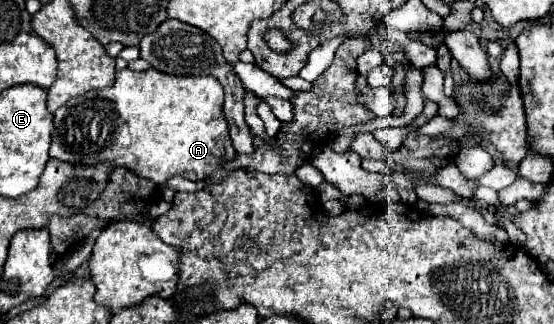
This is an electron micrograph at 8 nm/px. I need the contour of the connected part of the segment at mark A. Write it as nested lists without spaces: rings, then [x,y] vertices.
[[[124,68],[122,72],[116,72],[114,86],[90,90],[68,100],[54,112],[54,124],[54,144],[50,146],[52,158],[82,164],[114,160],[114,164],[130,168],[156,184],[164,184],[176,174],[194,182],[206,180],[210,174],[224,170],[224,164],[236,156],[228,120],[224,116],[224,88],[214,76],[174,76],[154,68],[144,72]]]

